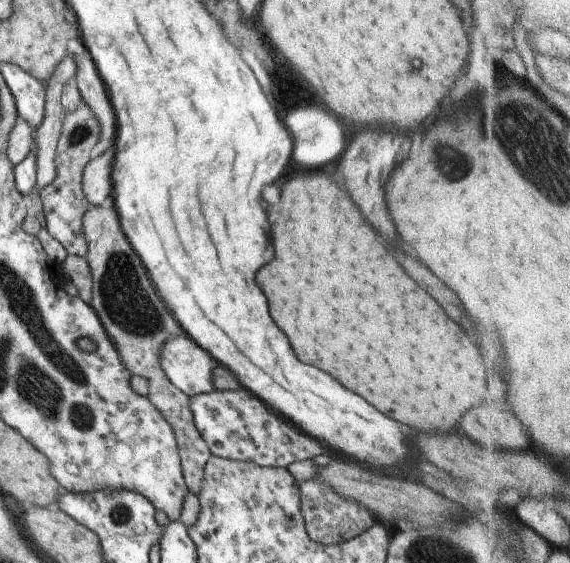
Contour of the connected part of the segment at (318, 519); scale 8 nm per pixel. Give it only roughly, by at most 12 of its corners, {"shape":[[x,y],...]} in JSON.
{"shape":[[299,479],[305,532],[329,546],[376,522],[324,481]]}

